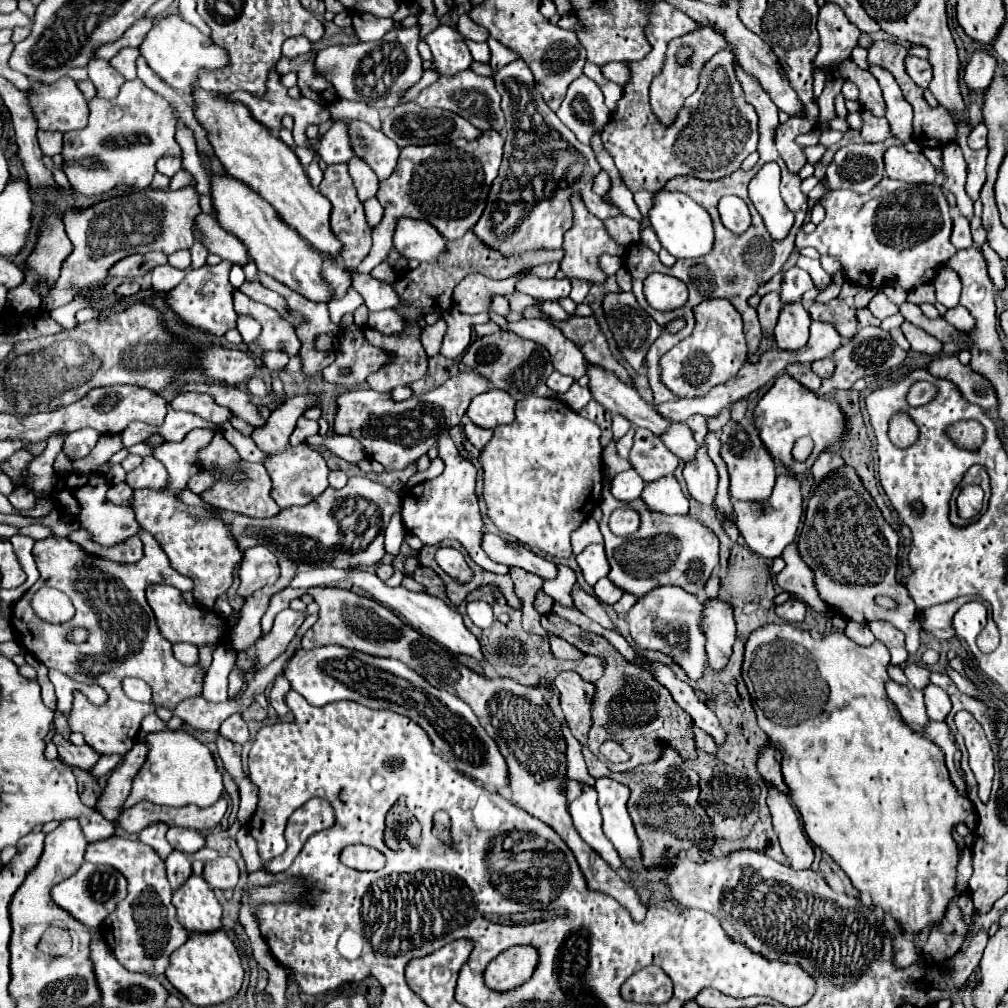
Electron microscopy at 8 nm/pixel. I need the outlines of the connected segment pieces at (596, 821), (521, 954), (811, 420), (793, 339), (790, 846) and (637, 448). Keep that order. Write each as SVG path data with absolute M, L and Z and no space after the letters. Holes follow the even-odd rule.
M582 786L582 796L574 802L570 802L570 814L574 820L574 826L578 830L578 834L582 836L582 840L594 848L608 864L610 868L618 870L622 868L622 860L616 852L616 848L612 848L612 842L604 836L602 832L602 816L596 804L596 790Z
M512 946L496 956L484 972L486 984L498 992L512 990L524 984L538 964L538 952L534 946Z
M782 374L780 378L776 378L772 388L760 398L758 406L754 408L754 414L756 414L754 424L760 430L762 442L794 474L806 472L814 464L816 456L822 450L826 450L830 444L834 444L838 438L844 436L844 426L846 426L844 414L842 414L842 410L838 408L838 404L832 398L822 400L820 396L816 396L812 390L798 384L788 374ZM802 436L812 438L814 450L812 450L812 454L810 454L810 458L806 462L796 462L792 458L792 448L794 448L794 442L798 438L802 438Z
M800 302L782 306L778 324L776 324L776 346L780 350L798 350L808 342L810 314Z
M770 788L768 808L772 814L774 830L780 838L782 852L788 856L790 866L796 870L810 868L814 862L814 848L808 836L804 834L800 820L796 818L796 808L790 798L778 792L776 788Z
M638 428L628 460L644 482L668 476L678 466L678 456L674 456L656 434L644 428Z

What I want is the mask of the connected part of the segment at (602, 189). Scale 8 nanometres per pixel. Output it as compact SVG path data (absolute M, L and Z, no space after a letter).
M598 172L596 178L594 178L594 184L592 184L592 192L596 192L598 196L604 196L610 188L610 176L606 172Z

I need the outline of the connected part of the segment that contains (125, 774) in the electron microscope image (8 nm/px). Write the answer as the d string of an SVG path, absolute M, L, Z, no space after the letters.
M136 742L132 746L132 752L128 752L124 762L116 770L112 770L112 774L108 776L108 782L102 790L102 796L100 796L98 804L96 804L96 810L106 820L110 820L114 824L114 836L124 836L124 838L130 838L130 840L138 840L138 834L130 834L130 832L122 830L118 826L118 816L124 810L124 800L130 794L130 786L132 786L132 780L134 780L136 772L144 764L146 752L148 752L148 748L142 742Z

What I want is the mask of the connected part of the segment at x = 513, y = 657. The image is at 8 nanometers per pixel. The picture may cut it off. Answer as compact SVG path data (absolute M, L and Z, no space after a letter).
M484 586L484 588L478 588L476 592L472 592L468 596L468 600L474 600L474 598L482 598L482 600L490 600L492 608L494 608L494 624L492 628L488 630L482 630L478 626L472 624L470 618L464 618L464 624L466 628L478 638L480 646L482 646L482 654L484 658L494 666L494 670L500 674L500 676L506 676L506 678L512 678L524 686L536 686L536 688L550 688L554 678L564 672L564 670L576 670L584 680L588 682L596 682L602 672L604 672L604 666L602 666L602 660L596 658L596 656L590 656L586 654L584 658L576 660L576 662L568 662L568 660L560 660L556 658L552 652L550 652L550 644L546 638L542 636L536 636L536 634L528 634L528 632L522 632L522 612L518 610L512 610L504 596L490 588L490 586Z

